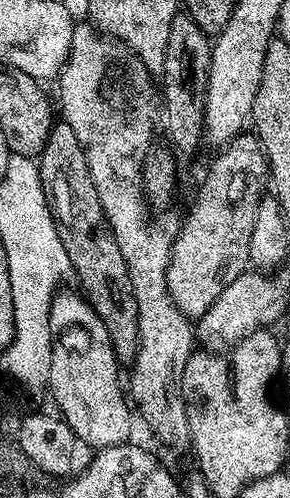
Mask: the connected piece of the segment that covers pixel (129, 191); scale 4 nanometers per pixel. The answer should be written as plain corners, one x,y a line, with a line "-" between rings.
91,24
73,25
70,52
64,67
60,69
59,82
59,113
60,110
64,113
61,114
63,122
70,124
70,128
74,128
74,136
78,136
78,144
82,144
86,152
86,164
90,164
90,180
94,180
94,188
98,188
98,200
102,200
106,220
118,240
118,248
122,248
122,260
126,260
126,268
130,272
134,300
138,300
140,347
135,362
130,366
132,375
129,378
127,375
126,378
131,401
138,414
140,409
145,424
156,433
158,441
165,442
176,450
187,451
190,446
188,440
190,428
186,420
186,408
182,396
182,372
186,372
186,360
190,358
194,349
194,326
174,304
168,291
166,272
172,255
170,234
148,219
150,206
141,186
144,153
152,146
152,133
156,130
155,118
158,118
157,83
156,86
152,83
155,82
154,76
129,46
122,44
117,38
109,38
108,35
101,34

